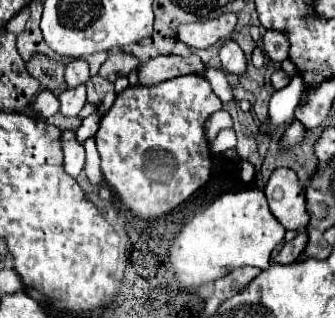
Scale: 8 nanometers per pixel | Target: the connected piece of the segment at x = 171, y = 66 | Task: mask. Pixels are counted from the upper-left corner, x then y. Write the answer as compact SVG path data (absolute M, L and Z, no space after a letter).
M172 54L156 56L138 68L140 84L144 86L154 86L154 84L160 84L162 80L170 80L174 76L186 76L186 74L204 76L204 72L206 72L206 66L196 54L186 56L186 58L172 56Z

